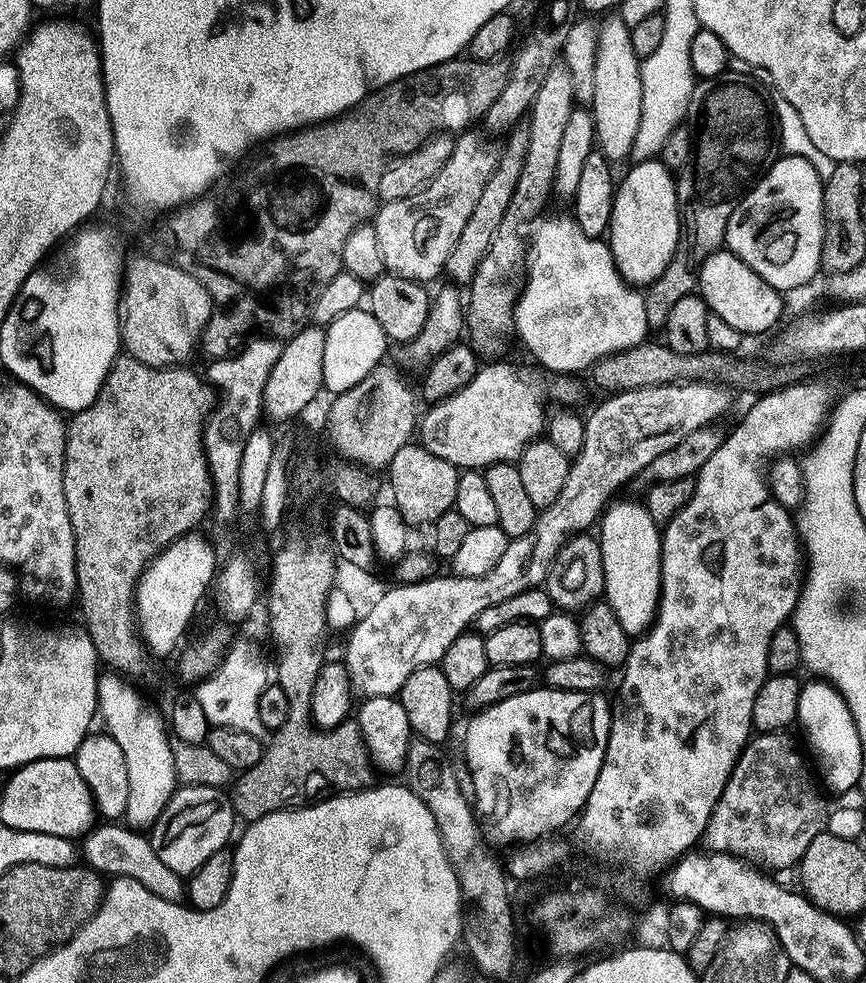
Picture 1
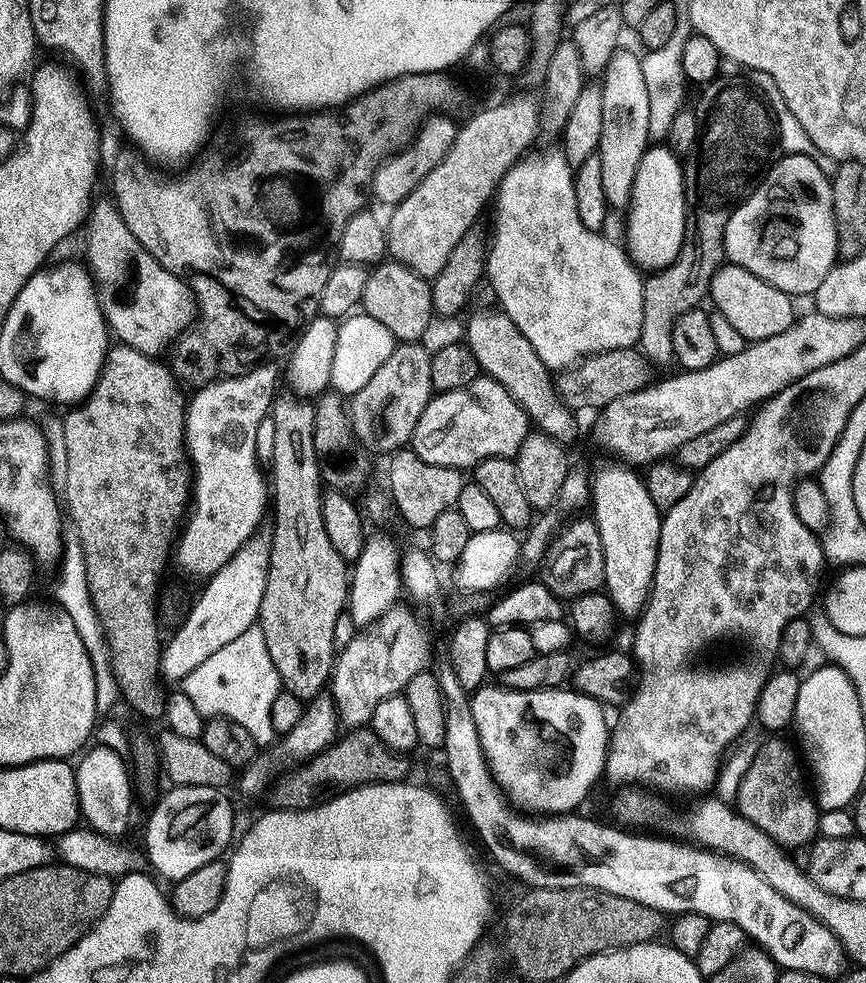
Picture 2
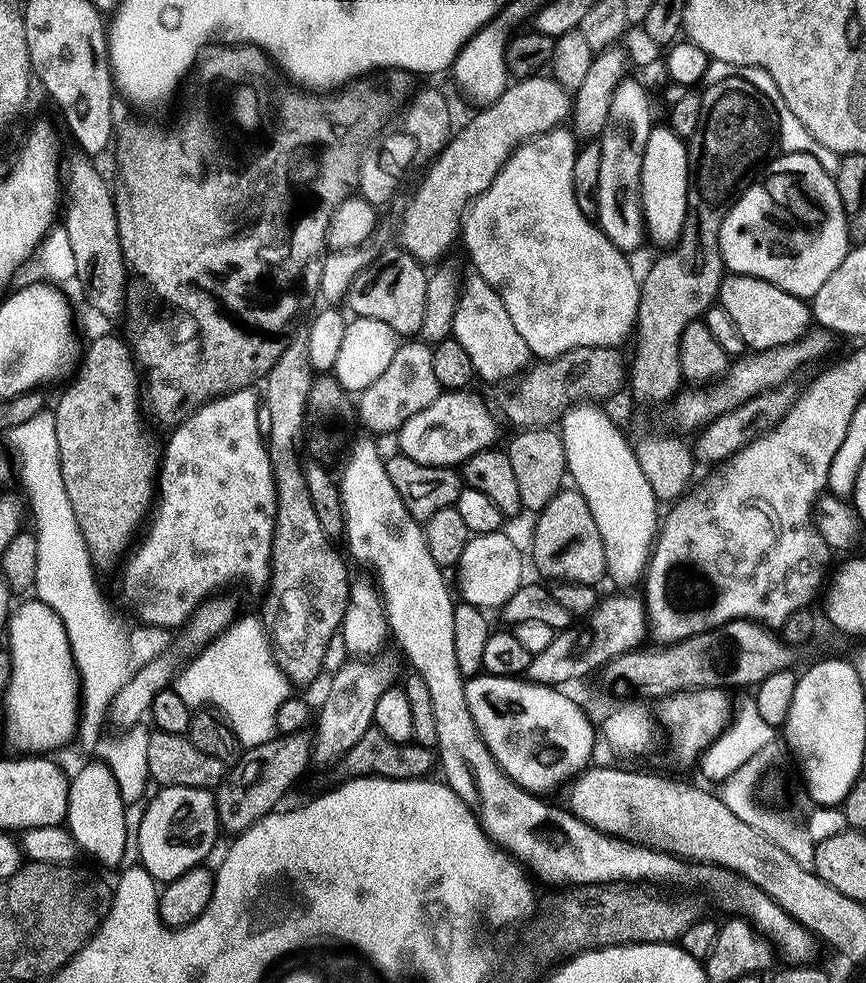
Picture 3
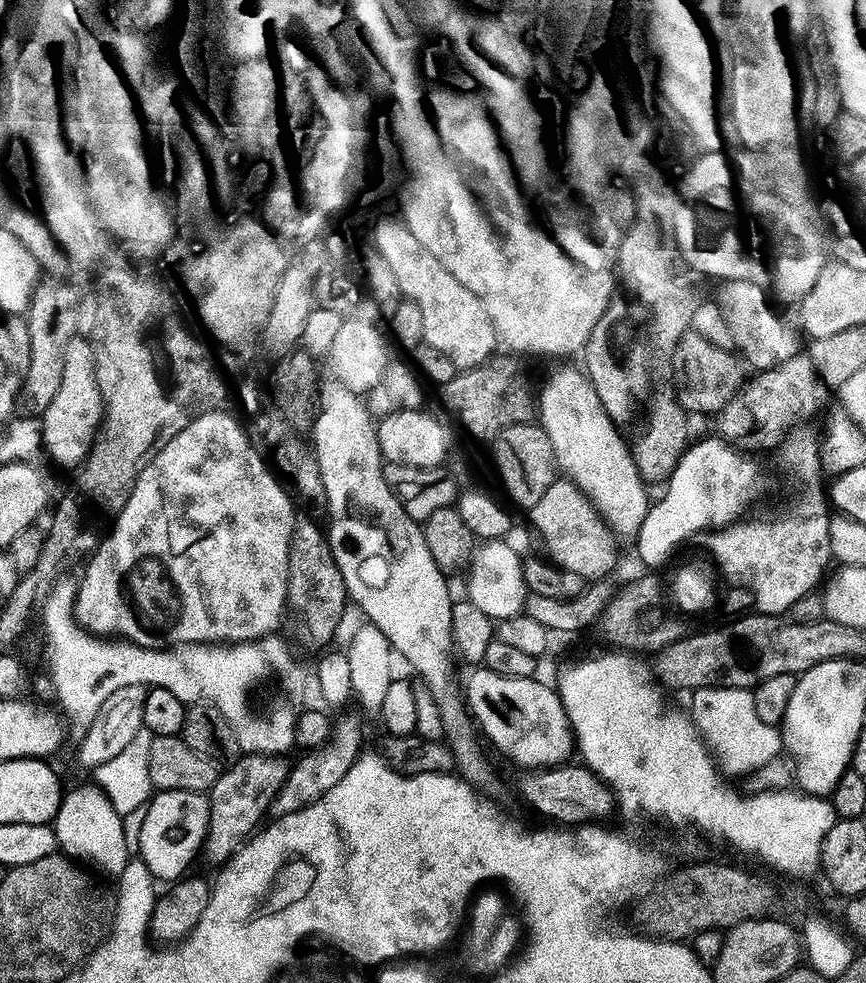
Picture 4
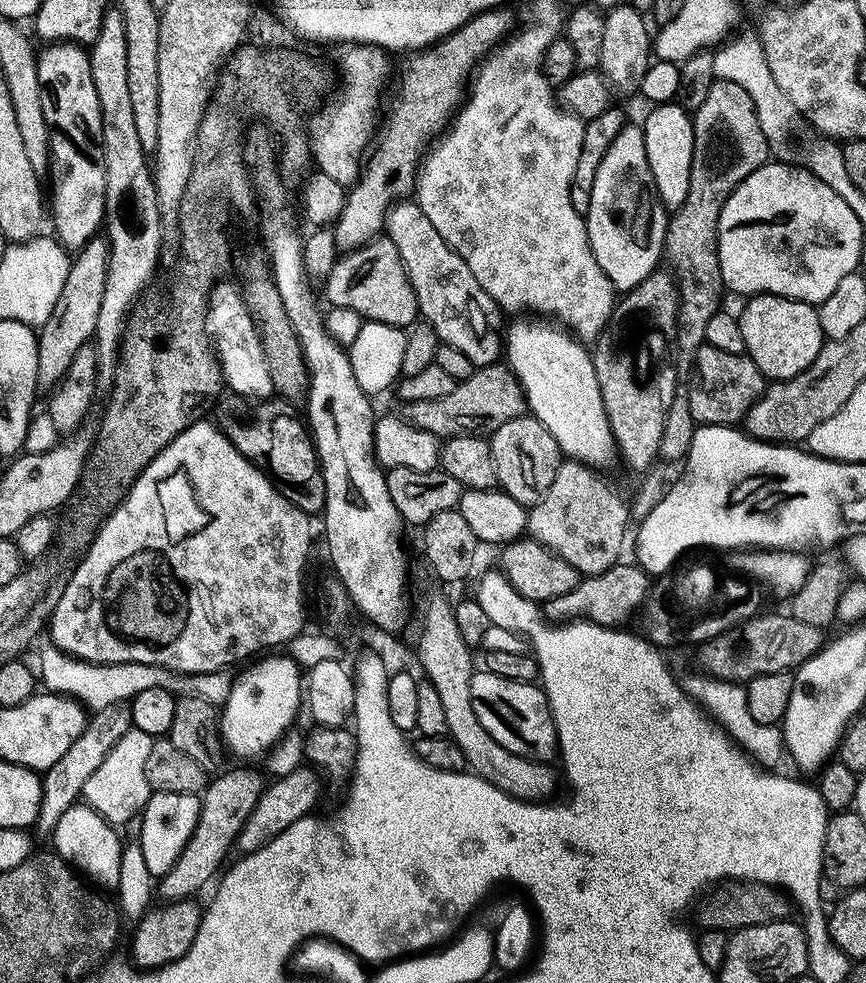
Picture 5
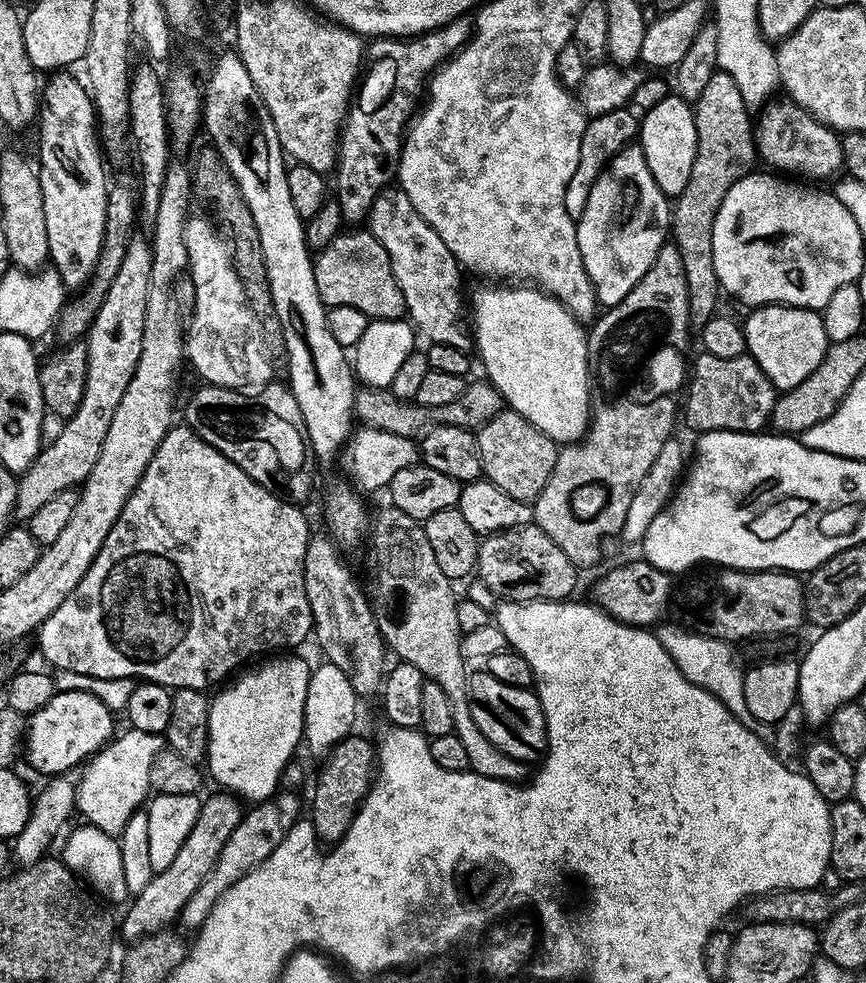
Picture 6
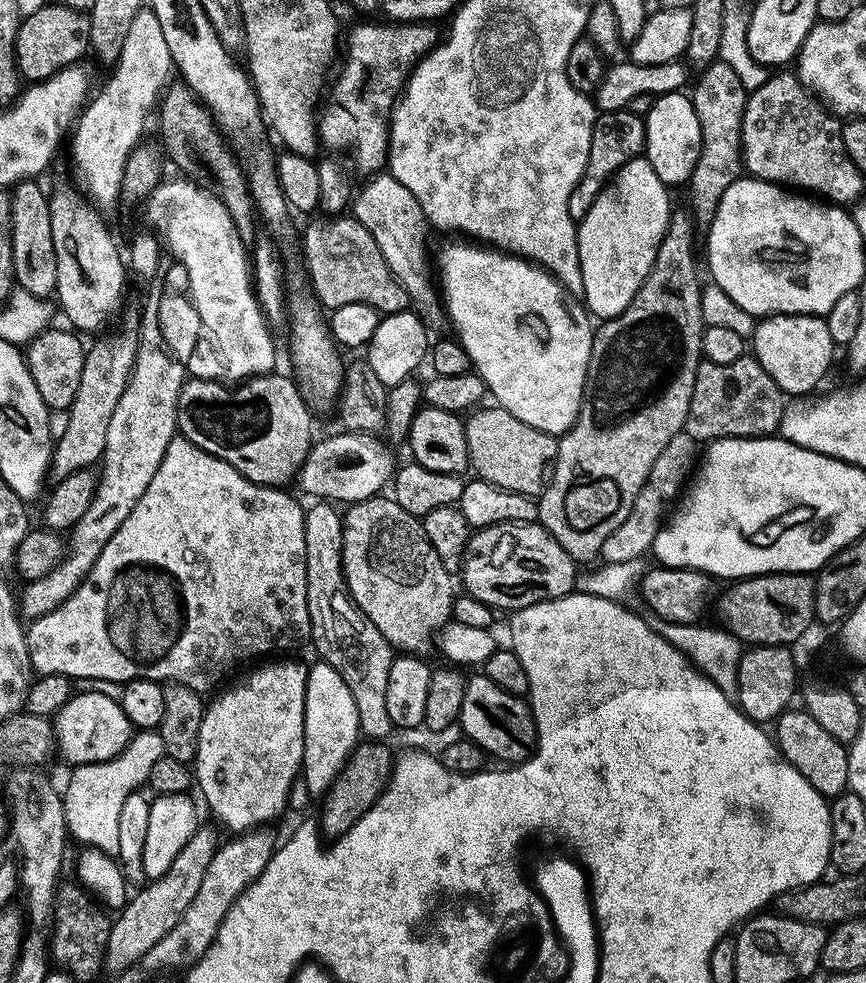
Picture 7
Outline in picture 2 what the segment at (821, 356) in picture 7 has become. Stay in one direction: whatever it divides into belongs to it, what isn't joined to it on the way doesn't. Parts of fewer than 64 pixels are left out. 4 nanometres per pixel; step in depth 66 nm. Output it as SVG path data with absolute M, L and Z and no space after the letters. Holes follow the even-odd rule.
M724 262L713 274L708 296L711 302L716 303L715 311L726 314L727 320L741 332L746 342L782 334L782 330L790 327L798 316L798 312L792 309L793 297L750 274L750 270L731 262Z

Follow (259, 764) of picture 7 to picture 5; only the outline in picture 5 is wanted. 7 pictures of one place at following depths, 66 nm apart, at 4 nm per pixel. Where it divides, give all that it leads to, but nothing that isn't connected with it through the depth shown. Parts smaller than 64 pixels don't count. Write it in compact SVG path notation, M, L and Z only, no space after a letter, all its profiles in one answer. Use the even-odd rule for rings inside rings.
M268 654L249 663L240 677L231 681L228 700L220 712L220 734L229 753L248 762L251 756L263 757L275 748L285 733L296 724L296 711L302 708L302 668L291 656Z

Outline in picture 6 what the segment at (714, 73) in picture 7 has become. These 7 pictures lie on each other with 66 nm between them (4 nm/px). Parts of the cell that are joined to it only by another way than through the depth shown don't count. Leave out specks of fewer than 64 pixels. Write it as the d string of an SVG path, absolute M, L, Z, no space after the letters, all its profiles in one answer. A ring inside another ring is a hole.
M716 71L714 78L706 85L706 90L694 102L696 113L696 157L690 170L690 182L686 190L674 204L670 216L672 238L683 258L684 280L688 283L690 294L691 318L689 323L693 329L704 328L706 322L717 311L716 295L721 295L720 283L716 280L713 269L713 230L714 218L722 206L722 198L749 172L757 163L756 137L754 120L750 115L747 102L742 98L742 90L738 90L734 78L730 74Z

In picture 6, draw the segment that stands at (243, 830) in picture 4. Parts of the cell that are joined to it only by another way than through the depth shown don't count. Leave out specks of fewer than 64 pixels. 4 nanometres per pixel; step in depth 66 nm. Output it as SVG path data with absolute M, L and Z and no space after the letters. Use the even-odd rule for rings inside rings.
M216 790L213 796L203 797L198 818L190 834L186 834L186 842L182 842L174 862L170 862L166 870L149 875L144 889L135 893L134 899L127 905L129 908L124 920L122 916L122 936L128 942L141 940L167 929L181 919L183 907L214 870L214 862L218 862L218 854L222 854L222 846L226 846L226 838L234 834L234 826L238 826L241 815L241 801L223 790Z

